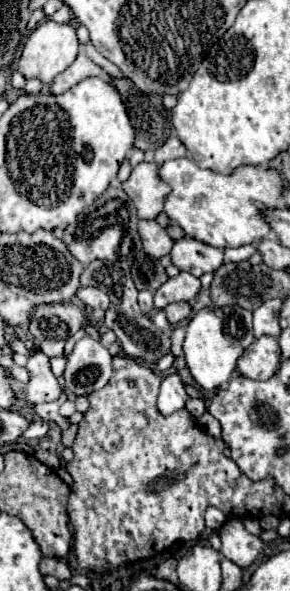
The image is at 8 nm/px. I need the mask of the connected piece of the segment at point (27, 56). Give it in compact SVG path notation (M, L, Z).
M47 19L43 23L39 23L31 35L25 41L21 59L19 59L19 71L27 77L27 79L41 79L45 85L49 85L53 81L55 75L63 73L77 57L77 33L75 27L69 23L55 23L53 19Z

